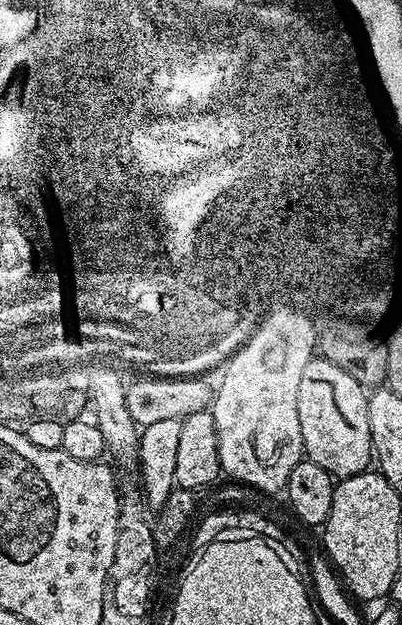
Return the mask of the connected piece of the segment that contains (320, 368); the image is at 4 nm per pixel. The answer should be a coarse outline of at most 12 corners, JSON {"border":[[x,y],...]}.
{"border":[[312,356],[297,388],[306,461],[373,462],[368,391]]}

